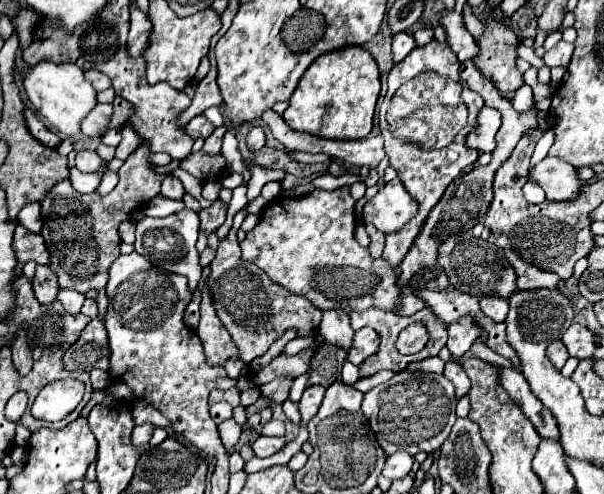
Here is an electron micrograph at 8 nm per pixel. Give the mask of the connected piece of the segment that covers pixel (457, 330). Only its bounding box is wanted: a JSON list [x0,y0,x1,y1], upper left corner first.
[446,319,480,359]

